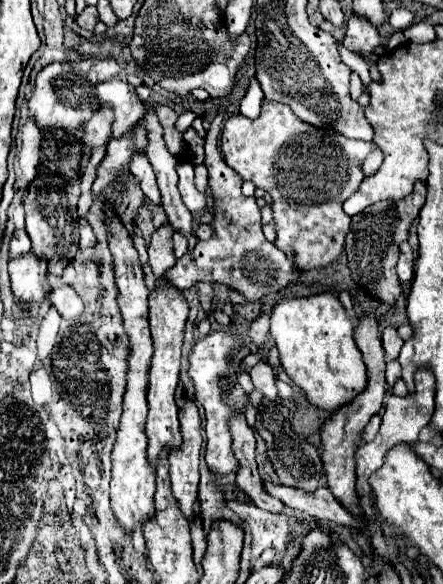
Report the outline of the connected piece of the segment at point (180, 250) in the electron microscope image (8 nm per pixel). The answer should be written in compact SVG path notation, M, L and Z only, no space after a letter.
M175 232L172 239L174 256L176 256L176 258L182 258L182 256L188 252L188 240L185 238L182 232Z

